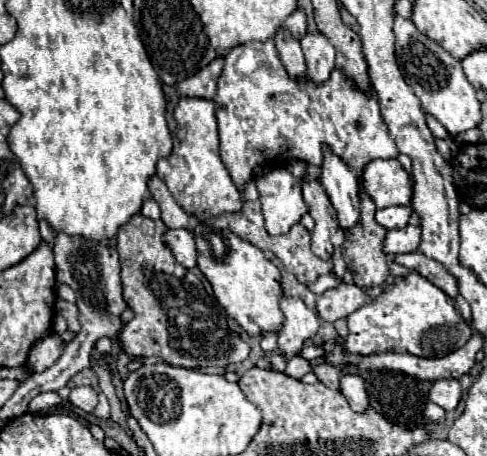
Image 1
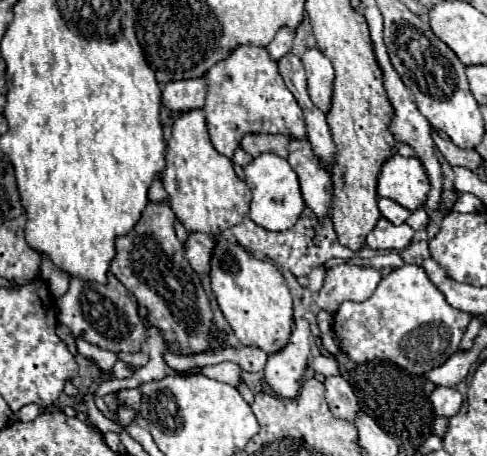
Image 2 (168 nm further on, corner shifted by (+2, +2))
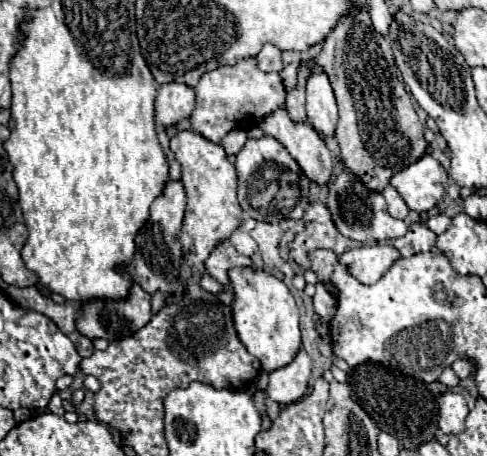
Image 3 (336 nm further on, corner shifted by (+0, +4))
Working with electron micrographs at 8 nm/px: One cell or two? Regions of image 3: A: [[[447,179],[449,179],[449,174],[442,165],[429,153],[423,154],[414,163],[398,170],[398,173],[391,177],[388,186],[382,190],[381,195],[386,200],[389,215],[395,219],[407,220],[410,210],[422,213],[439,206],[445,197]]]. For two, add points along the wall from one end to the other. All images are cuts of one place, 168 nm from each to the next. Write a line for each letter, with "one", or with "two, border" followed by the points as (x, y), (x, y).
A: two, border (389, 183), (399, 196), (411, 209)

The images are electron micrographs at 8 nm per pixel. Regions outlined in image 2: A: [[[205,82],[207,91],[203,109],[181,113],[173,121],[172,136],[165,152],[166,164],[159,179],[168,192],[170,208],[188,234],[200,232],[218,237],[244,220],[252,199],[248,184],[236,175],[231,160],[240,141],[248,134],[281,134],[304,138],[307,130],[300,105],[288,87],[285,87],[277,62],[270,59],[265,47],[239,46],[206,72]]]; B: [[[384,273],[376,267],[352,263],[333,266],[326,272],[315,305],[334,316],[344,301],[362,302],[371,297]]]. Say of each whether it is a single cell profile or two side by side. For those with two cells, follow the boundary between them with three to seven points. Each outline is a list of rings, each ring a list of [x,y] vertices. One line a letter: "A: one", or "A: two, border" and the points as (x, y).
A: two, border (202, 110), (209, 141), (220, 153), (230, 158)
B: one

